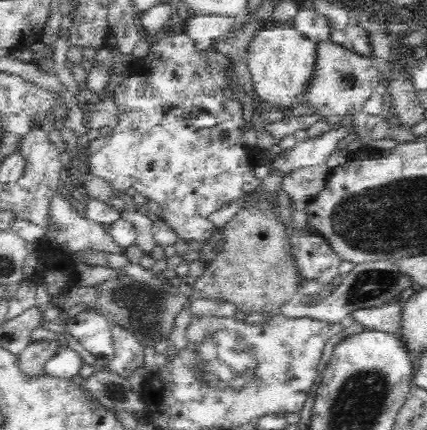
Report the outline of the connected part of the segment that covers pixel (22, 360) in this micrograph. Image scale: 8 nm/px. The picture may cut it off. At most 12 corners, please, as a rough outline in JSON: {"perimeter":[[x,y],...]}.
{"perimeter":[[62,339],[31,342],[17,356],[27,376],[43,375],[45,363],[68,345]]}

